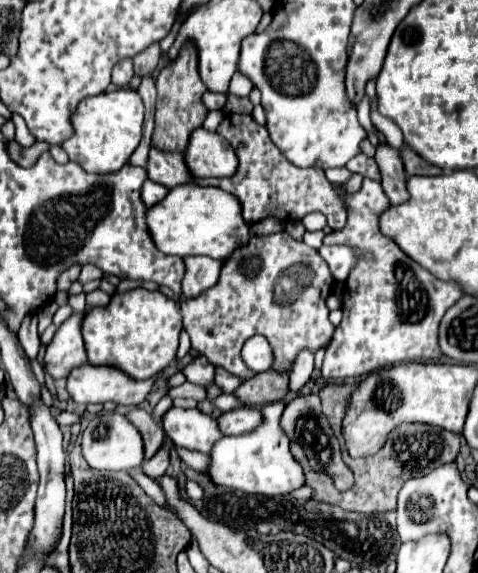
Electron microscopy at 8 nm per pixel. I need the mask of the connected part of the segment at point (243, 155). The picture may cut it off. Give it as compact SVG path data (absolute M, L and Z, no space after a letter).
M225 114L223 122L217 128L217 134L223 136L239 158L239 168L231 178L199 178L195 180L201 186L217 186L233 194L241 202L241 212L247 222L259 222L267 216L275 216L281 222L303 220L309 212L323 212L333 230L341 230L347 222L347 206L343 194L355 194L359 190L363 176L353 174L337 190L323 174L321 168L297 168L271 142L267 128L257 124L251 114Z

